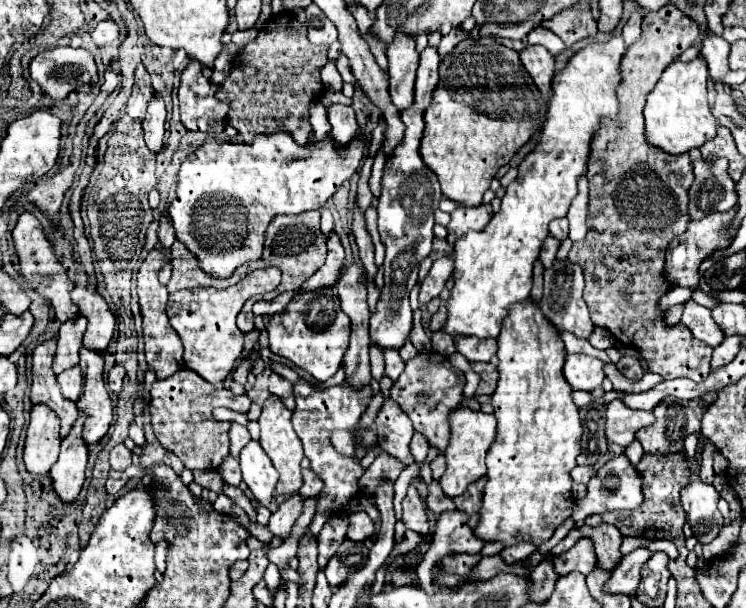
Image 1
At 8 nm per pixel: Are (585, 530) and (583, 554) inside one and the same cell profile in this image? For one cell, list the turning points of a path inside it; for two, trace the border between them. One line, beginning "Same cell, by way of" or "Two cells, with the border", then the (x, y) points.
Two cells, with the border (554, 556), (557, 557), (557, 555), (569, 551), (579, 539), (590, 537), (594, 541), (595, 553), (599, 563)

